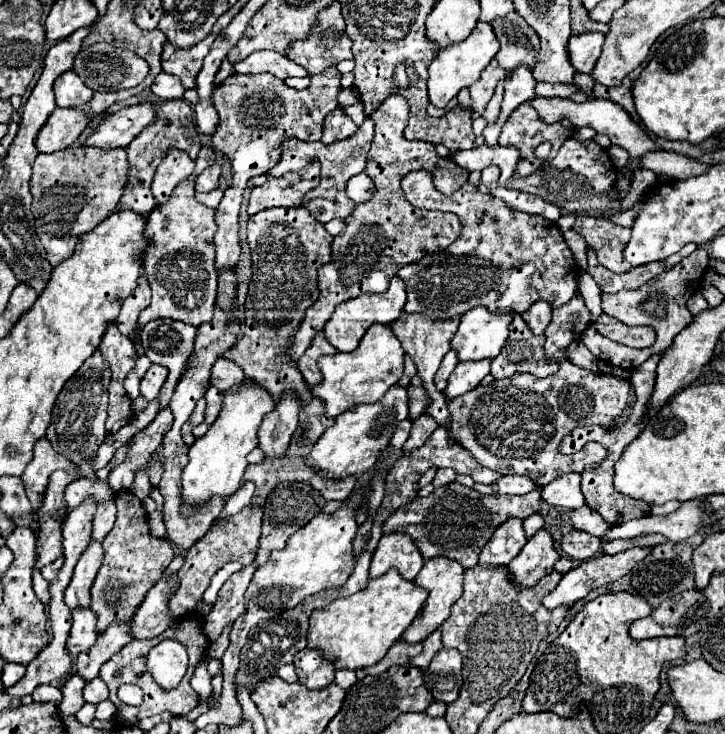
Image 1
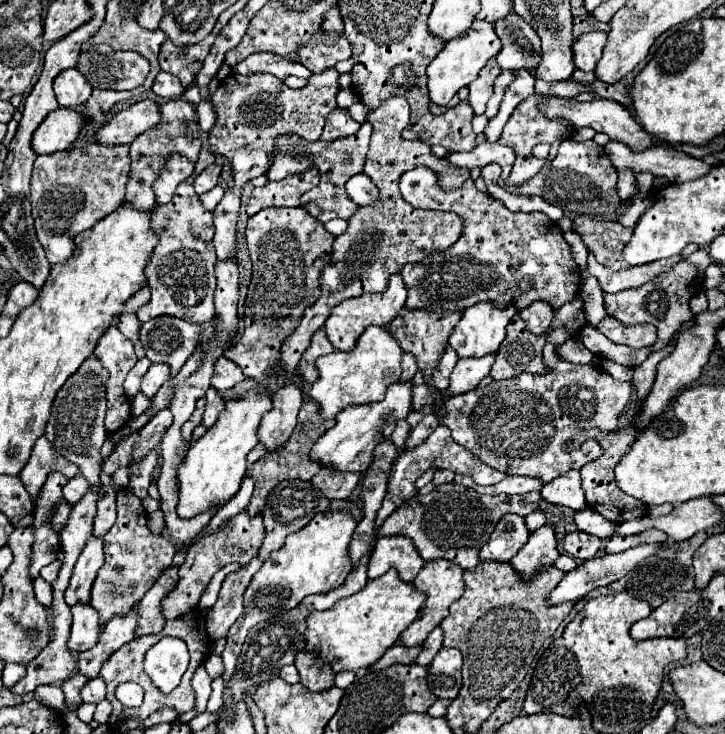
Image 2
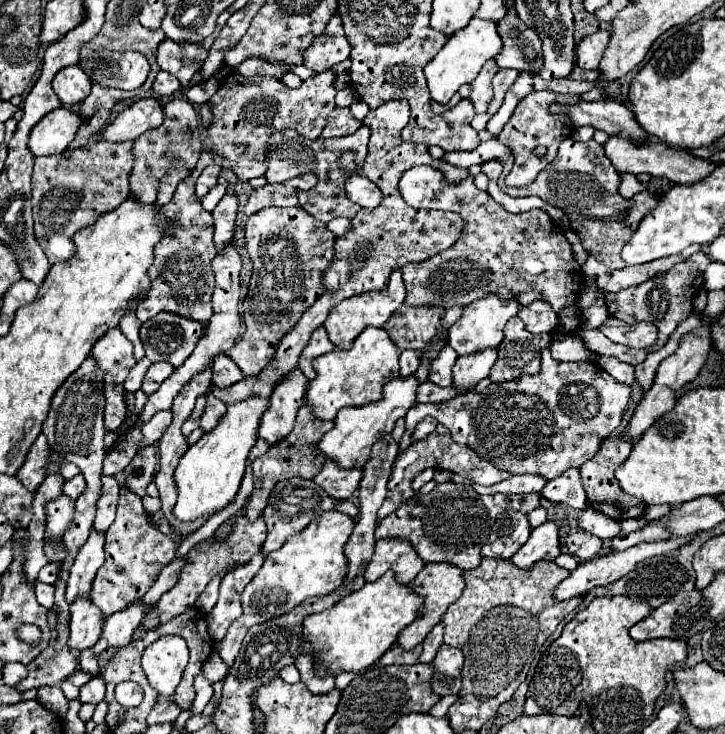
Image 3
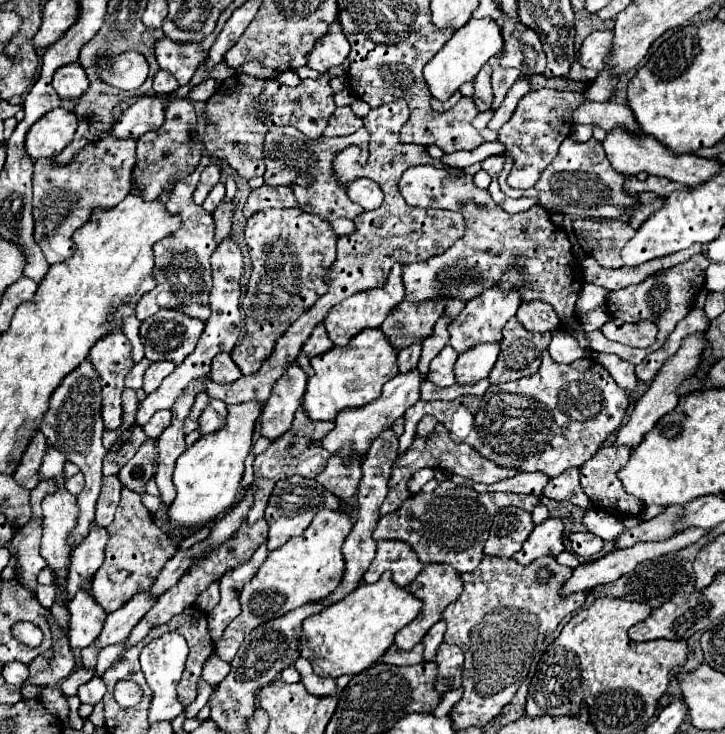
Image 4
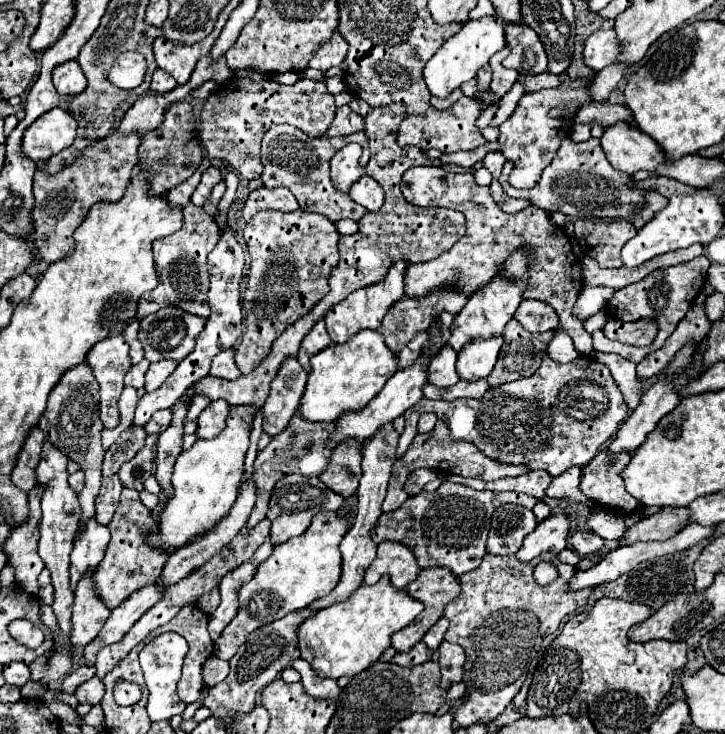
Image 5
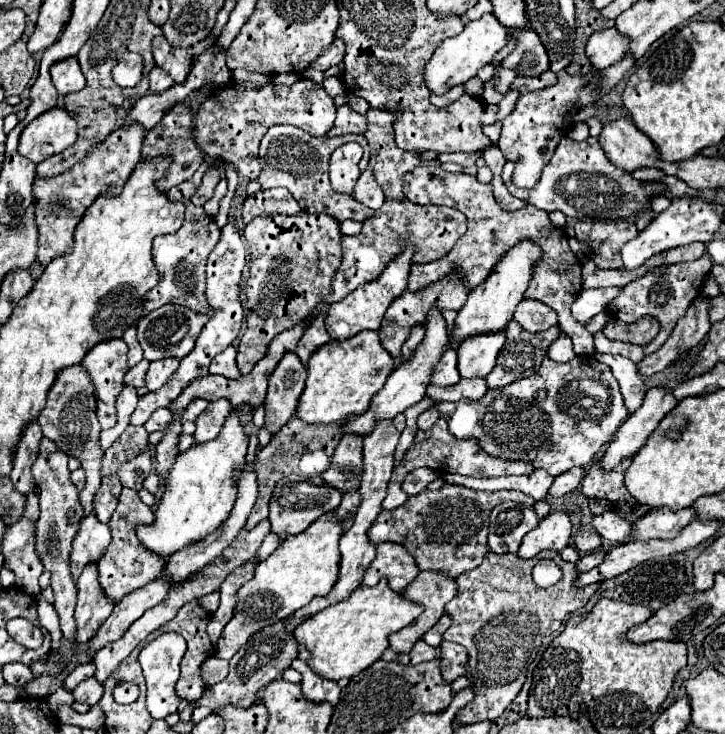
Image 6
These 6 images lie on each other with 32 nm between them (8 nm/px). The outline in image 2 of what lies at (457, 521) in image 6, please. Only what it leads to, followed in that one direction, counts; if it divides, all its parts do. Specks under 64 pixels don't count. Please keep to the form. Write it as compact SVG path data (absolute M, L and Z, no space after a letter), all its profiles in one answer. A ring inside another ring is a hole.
M456 482L440 484L430 494L416 494L412 500L404 502L396 512L392 512L378 528L378 538L382 536L406 536L414 542L418 554L428 560L452 560L462 570L472 570L480 564L480 548L488 542L494 524L506 512L516 512L528 516L540 504L540 492L528 492L524 496L496 494L482 496L472 488Z

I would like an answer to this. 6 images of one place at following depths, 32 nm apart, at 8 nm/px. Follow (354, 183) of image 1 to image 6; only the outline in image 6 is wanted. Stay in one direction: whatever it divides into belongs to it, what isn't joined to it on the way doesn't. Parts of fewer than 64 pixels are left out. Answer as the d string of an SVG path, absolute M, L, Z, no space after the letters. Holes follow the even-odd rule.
M366 168L366 170L360 174L360 178L358 178L358 182L356 182L356 188L352 190L352 196L354 196L356 200L364 202L366 206L370 206L372 210L378 210L378 208L382 206L384 194L382 194L382 188L376 186L376 182L374 182L374 178L372 178L372 168Z

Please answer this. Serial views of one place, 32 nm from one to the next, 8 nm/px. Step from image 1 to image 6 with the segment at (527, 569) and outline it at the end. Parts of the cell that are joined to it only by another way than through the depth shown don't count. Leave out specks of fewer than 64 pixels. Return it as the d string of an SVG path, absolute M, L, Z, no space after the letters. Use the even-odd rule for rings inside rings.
M550 512L546 518L540 520L540 524L528 532L520 544L518 554L522 558L532 558L540 550L562 550L570 544L572 538L572 522L570 516L564 512Z

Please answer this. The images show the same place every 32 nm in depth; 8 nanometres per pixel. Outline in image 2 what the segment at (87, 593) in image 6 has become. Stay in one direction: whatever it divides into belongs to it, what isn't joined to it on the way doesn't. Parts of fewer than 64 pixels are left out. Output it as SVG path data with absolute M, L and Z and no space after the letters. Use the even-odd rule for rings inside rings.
M76 604L72 606L72 634L68 640L68 648L76 652L84 652L92 648L102 632L100 628L100 614L90 604Z

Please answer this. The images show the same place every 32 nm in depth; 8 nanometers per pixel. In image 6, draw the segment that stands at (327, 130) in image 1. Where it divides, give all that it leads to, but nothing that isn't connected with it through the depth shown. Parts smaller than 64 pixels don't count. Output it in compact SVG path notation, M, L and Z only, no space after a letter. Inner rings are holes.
M348 104L338 108L334 128L328 132L328 136L342 136L342 134L366 134L368 122L362 114L354 112Z

